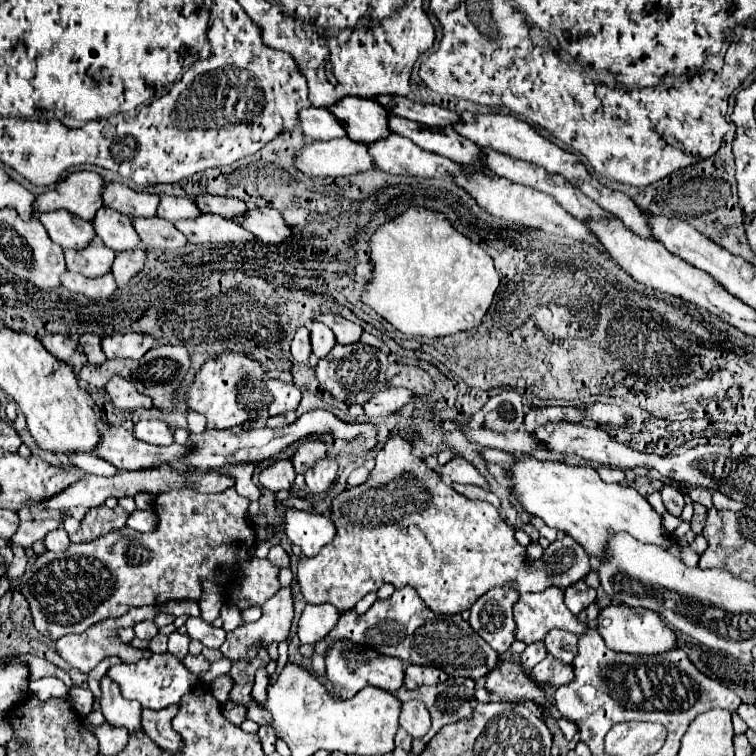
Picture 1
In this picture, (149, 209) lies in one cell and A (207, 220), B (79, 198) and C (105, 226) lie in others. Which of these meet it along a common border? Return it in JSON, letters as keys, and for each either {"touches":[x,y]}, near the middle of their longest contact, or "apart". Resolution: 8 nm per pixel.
{"A":"apart","B":{"touches":[101,194]},"C":{"touches":[117,210]}}

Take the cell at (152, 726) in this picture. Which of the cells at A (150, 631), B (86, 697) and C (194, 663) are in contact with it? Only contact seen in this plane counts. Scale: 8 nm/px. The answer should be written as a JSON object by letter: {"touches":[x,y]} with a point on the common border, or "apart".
{"A":"apart","B":"apart","C":"apart"}

